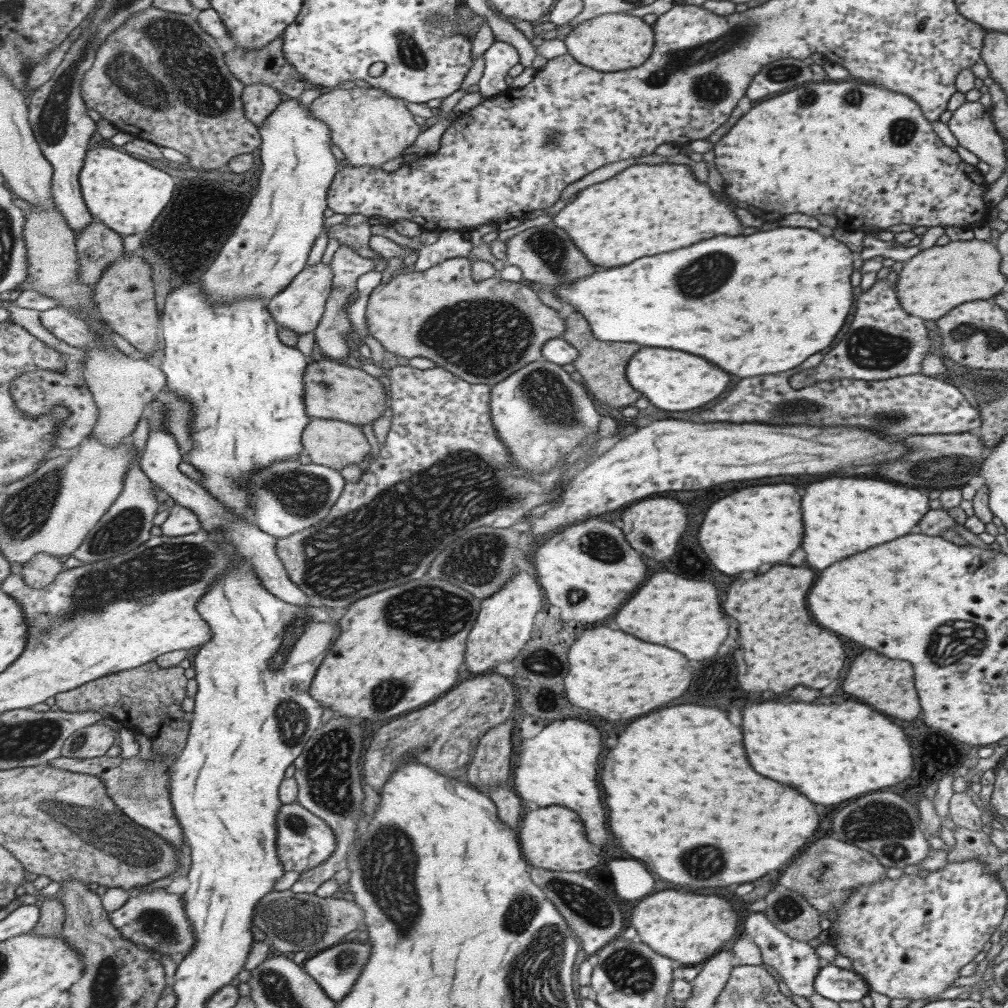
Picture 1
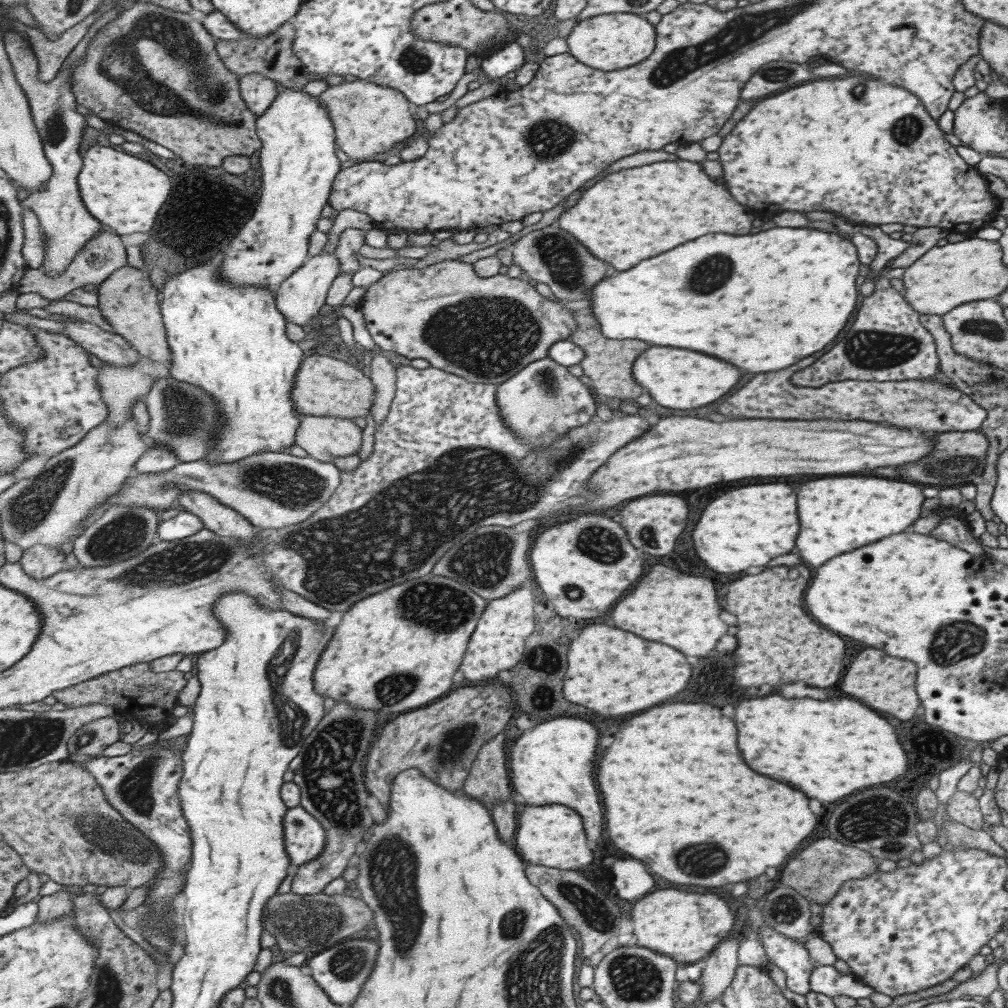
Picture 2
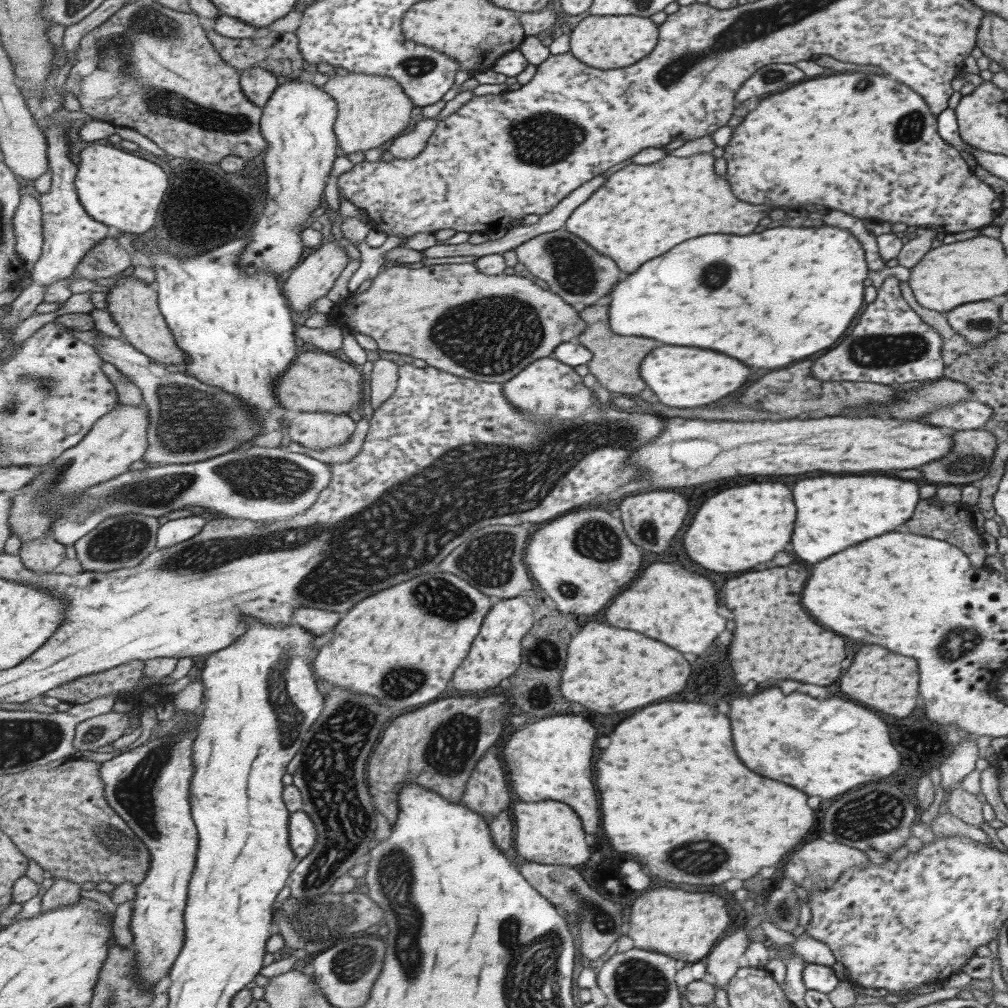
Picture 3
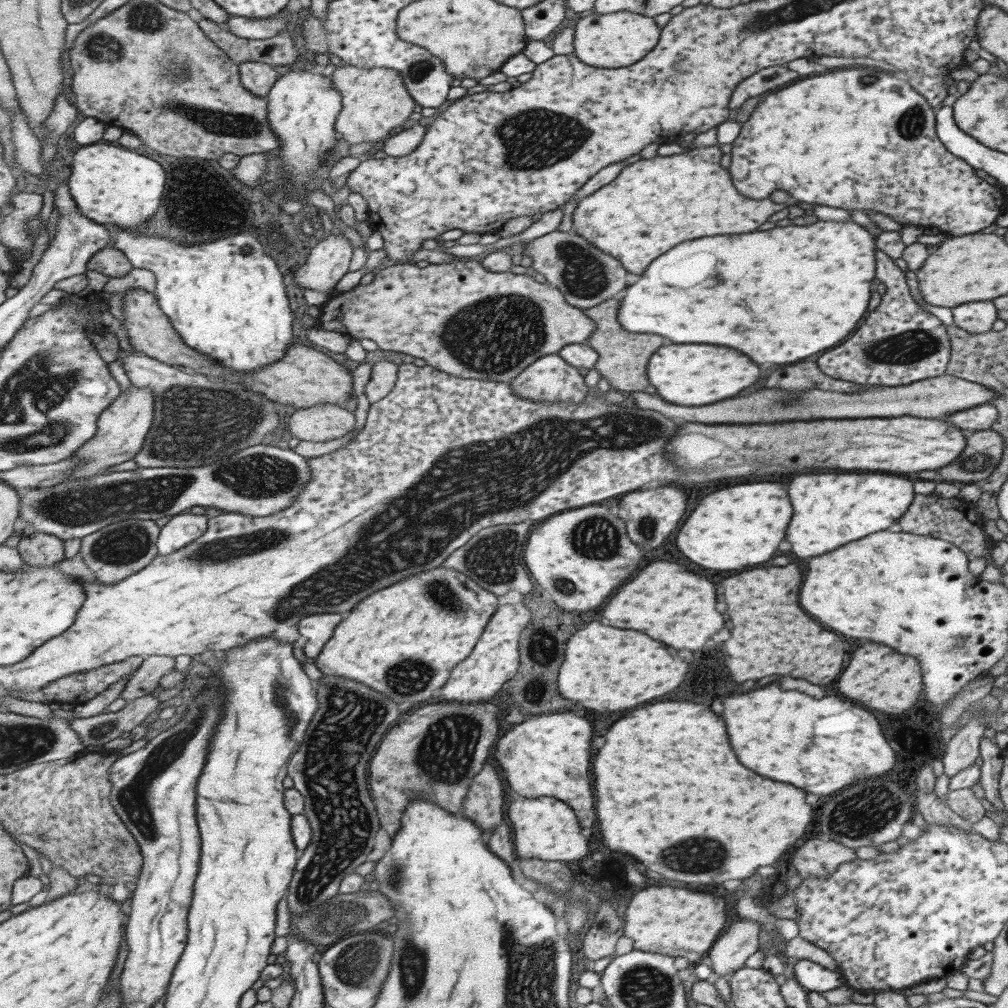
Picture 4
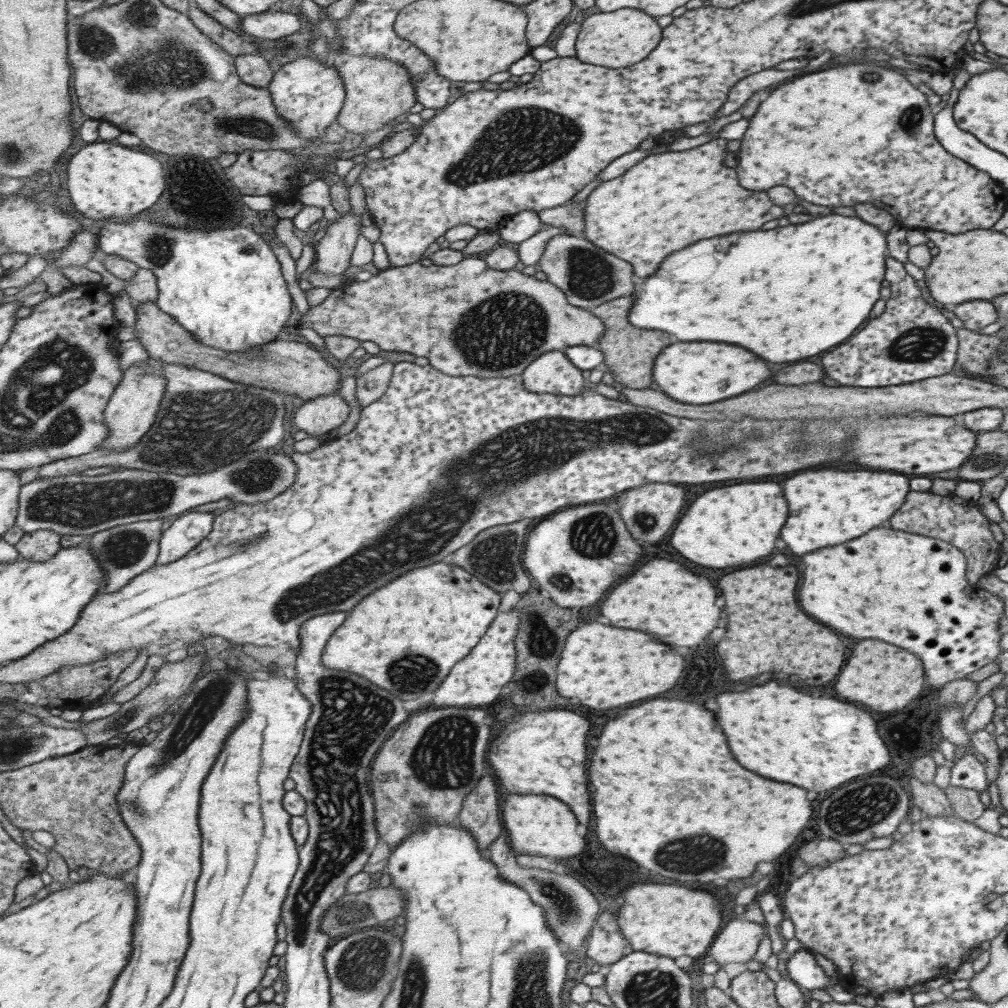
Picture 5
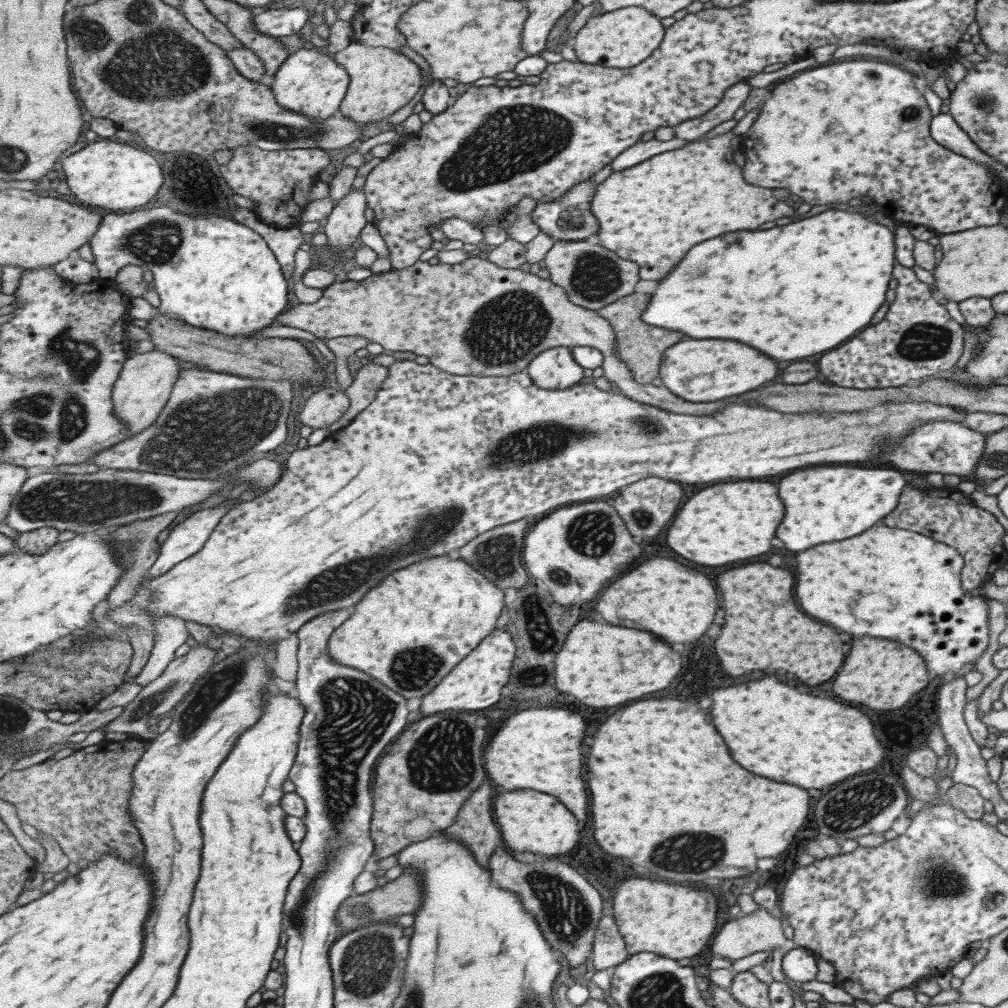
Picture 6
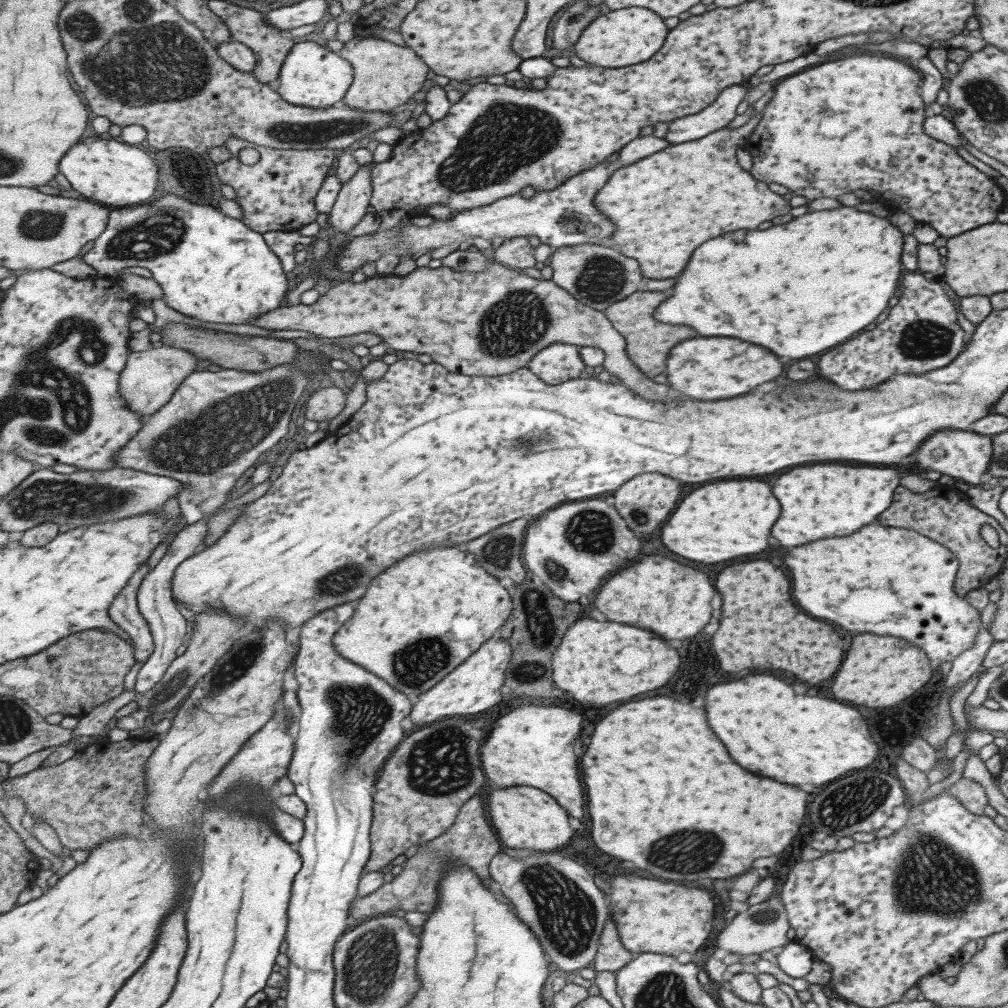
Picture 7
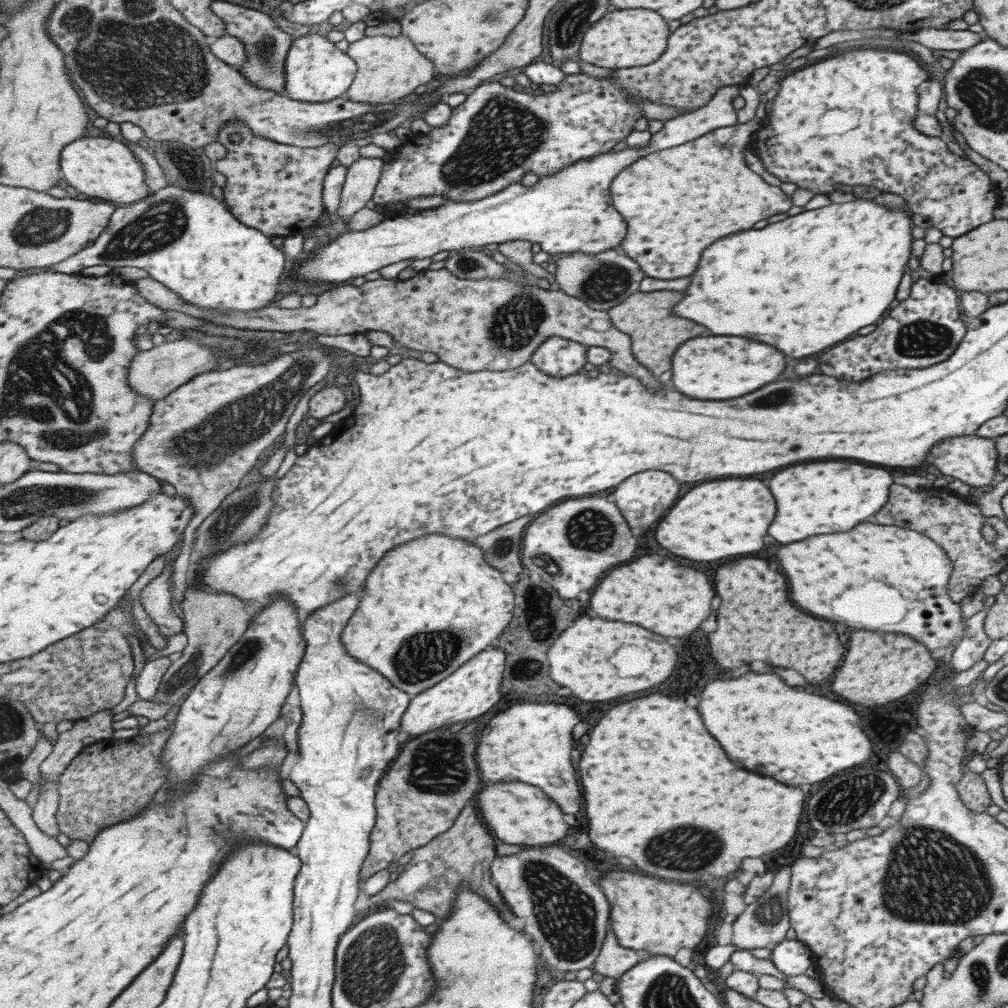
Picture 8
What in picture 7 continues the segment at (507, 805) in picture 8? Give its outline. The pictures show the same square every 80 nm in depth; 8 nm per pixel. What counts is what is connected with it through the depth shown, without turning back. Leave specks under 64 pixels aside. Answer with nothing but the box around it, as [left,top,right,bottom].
[489,786,573,852]

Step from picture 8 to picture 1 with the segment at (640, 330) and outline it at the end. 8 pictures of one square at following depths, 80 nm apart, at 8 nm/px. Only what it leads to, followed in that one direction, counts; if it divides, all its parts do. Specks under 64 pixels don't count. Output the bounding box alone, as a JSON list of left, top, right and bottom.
[562,310,642,408]

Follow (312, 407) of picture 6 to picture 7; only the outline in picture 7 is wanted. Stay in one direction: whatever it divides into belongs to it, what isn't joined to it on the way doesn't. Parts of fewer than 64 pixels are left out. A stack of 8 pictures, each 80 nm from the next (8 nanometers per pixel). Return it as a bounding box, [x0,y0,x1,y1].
[305,386,347,422]

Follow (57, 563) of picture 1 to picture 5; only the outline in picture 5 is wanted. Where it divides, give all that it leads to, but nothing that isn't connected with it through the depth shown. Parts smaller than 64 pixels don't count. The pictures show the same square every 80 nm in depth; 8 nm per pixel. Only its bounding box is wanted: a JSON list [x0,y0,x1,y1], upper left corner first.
[16,530,62,562]

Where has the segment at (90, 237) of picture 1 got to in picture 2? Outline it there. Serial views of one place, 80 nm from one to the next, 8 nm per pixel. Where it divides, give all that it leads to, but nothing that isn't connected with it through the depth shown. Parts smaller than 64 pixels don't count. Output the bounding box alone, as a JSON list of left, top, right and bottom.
[16,227,127,301]

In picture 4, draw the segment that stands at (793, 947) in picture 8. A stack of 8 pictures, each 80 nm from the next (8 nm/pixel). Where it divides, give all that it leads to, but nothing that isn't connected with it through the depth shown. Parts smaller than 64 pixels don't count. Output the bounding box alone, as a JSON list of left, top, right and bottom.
[793,958,843,992]

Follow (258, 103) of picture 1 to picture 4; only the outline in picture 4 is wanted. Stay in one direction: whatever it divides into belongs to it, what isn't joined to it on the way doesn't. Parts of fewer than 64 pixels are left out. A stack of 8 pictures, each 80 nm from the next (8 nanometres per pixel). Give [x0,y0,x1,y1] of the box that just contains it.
[240,61,278,98]

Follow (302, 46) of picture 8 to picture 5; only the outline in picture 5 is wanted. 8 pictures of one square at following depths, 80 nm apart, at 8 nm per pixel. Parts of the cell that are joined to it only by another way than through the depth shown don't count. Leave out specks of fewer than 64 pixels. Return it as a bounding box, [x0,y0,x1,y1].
[268,55,346,141]

